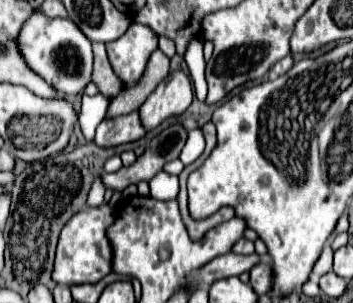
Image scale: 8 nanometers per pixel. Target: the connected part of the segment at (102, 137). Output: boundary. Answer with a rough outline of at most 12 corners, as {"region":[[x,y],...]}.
{"region":[[136,110],[106,118],[96,128],[98,146],[118,146],[142,138]]}

